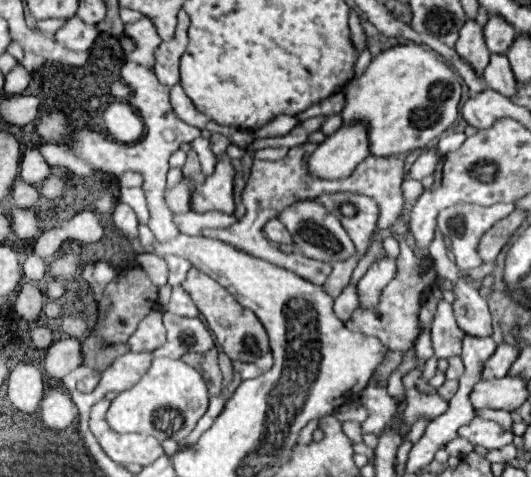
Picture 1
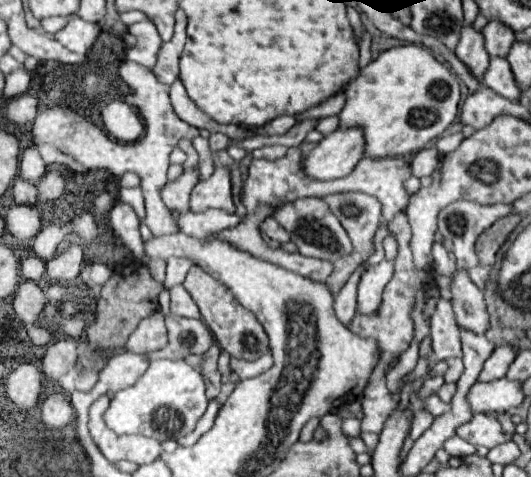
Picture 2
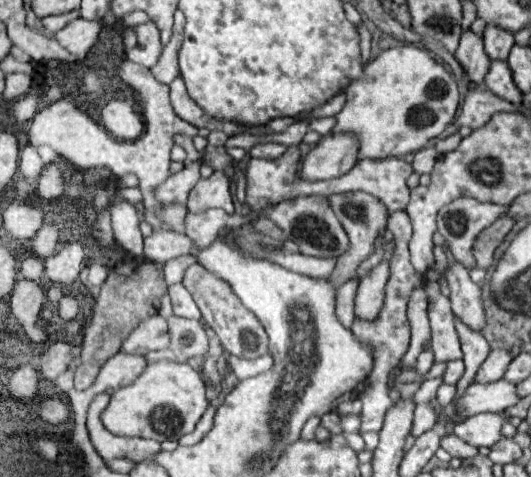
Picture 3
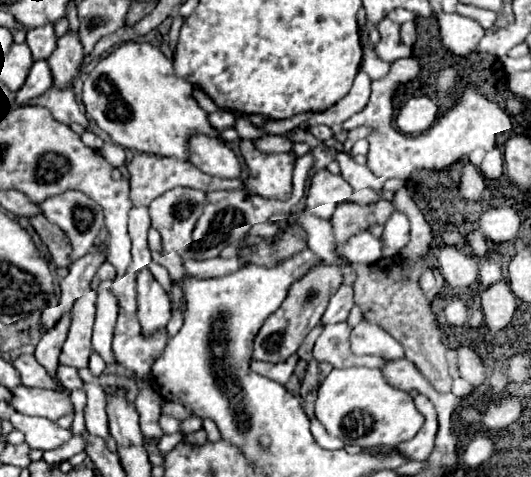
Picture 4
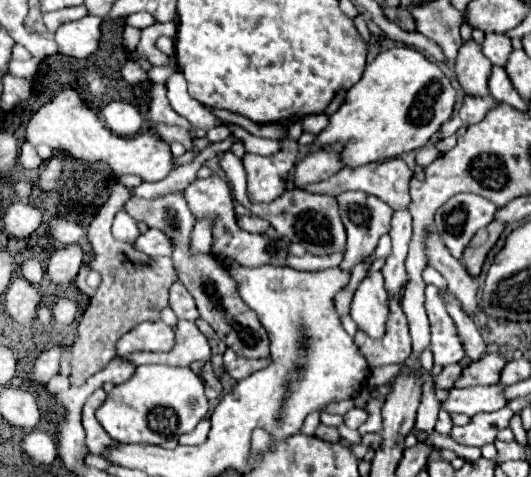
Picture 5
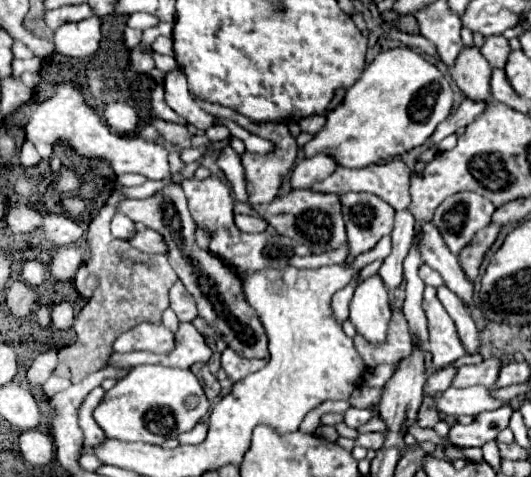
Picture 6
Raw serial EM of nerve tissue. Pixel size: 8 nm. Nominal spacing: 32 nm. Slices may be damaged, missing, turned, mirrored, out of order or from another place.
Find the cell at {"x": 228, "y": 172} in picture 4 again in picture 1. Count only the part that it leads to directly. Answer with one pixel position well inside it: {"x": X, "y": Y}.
{"x": 340, "y": 154}

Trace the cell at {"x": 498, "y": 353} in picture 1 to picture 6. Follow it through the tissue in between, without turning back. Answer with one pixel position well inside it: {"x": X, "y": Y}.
{"x": 486, "y": 374}

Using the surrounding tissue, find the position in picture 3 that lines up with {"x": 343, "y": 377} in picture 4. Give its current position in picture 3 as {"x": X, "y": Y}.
{"x": 179, "y": 373}

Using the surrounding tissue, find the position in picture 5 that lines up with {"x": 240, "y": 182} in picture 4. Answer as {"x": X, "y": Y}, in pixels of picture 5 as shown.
{"x": 298, "y": 186}

